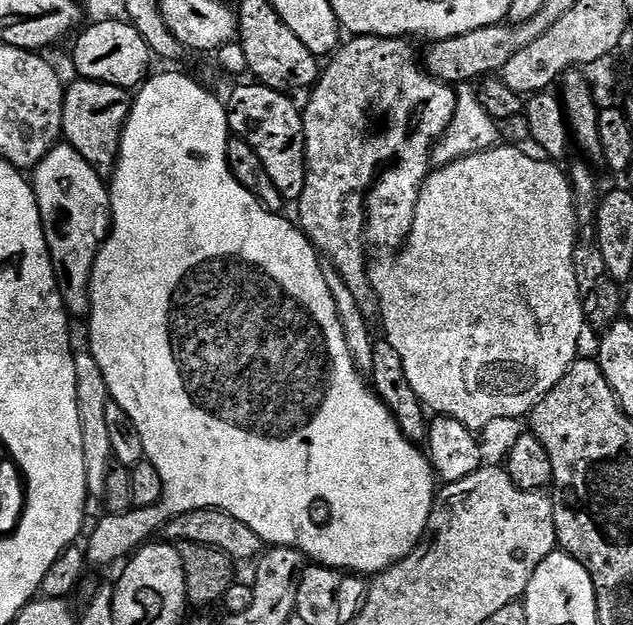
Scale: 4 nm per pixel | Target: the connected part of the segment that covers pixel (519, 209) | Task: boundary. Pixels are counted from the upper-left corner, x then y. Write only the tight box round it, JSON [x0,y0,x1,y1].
[368,145,588,433]

